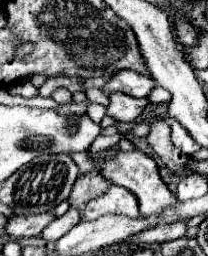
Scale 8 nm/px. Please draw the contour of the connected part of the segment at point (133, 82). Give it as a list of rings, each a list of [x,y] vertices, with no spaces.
[[[117,71],[105,85],[103,85],[103,95],[109,97],[111,93],[127,93],[131,97],[147,97],[147,93],[155,87],[155,81],[137,73],[137,71]]]

